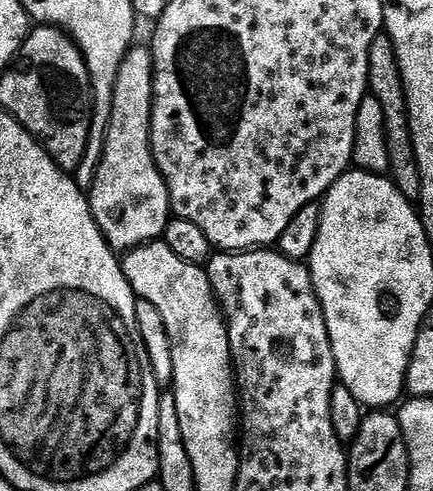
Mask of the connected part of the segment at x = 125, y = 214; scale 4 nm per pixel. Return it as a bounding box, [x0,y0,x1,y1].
[87,46,171,253]

